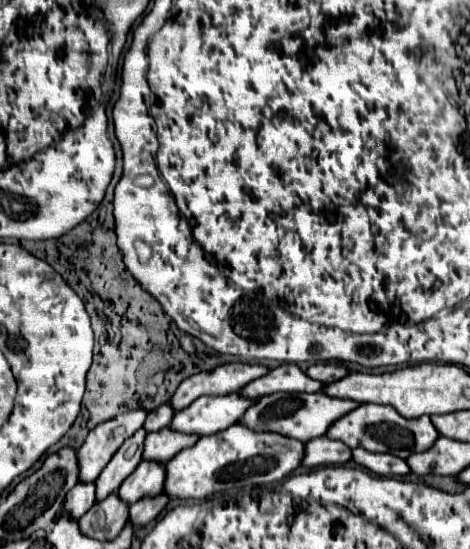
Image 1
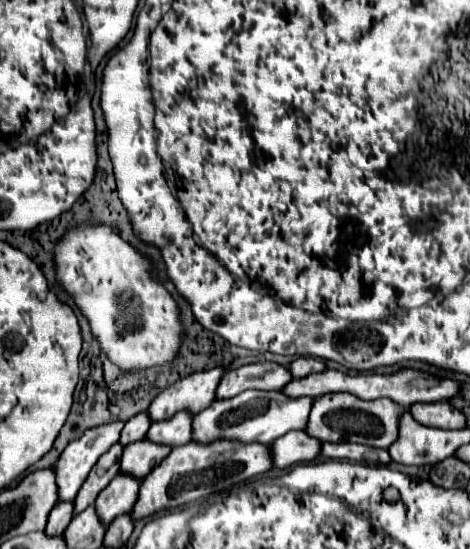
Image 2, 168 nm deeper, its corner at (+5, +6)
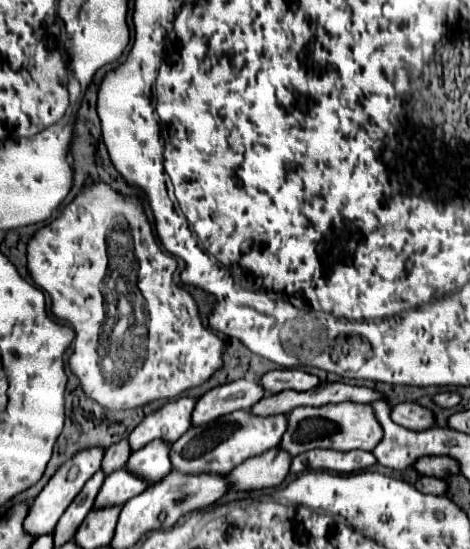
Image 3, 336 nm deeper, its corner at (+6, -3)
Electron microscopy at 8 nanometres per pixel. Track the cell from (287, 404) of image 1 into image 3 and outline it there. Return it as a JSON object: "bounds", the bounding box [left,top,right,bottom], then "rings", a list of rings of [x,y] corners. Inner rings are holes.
{"bounds":[169,410,285,474],"rings":[[[237,410],[229,416],[217,418],[201,428],[189,428],[177,442],[171,444],[169,460],[173,470],[183,474],[227,474],[237,464],[245,462],[251,456],[267,452],[277,446],[281,440],[281,432],[285,432],[285,414],[279,416],[253,416],[249,410]]]}

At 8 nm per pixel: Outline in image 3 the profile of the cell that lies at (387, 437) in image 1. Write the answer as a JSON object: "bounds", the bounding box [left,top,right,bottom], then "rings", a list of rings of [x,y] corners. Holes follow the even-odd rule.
{"bounds":[279,402,381,456],"rings":[[[341,402],[341,404],[327,404],[319,408],[293,408],[287,414],[287,430],[279,442],[279,448],[291,456],[313,448],[333,448],[333,450],[365,450],[371,452],[375,444],[381,440],[381,426],[373,416],[371,404],[355,404],[355,402]]]}

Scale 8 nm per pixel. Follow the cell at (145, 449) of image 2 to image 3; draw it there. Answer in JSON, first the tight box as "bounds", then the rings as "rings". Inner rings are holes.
{"bounds":[93,468,145,508],"rings":[[[123,468],[121,472],[113,472],[113,476],[105,478],[93,508],[123,506],[127,500],[141,494],[143,490],[145,490],[145,484],[141,484],[141,480],[133,480],[133,476],[129,476],[129,472],[125,472]]]}

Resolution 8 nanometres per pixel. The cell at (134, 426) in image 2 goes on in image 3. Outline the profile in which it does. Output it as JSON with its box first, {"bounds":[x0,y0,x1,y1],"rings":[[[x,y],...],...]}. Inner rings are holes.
{"bounds":[101,440,129,476],"rings":[[[127,440],[123,442],[117,442],[113,444],[111,448],[105,450],[105,456],[103,456],[103,462],[101,462],[101,470],[105,472],[105,476],[121,470],[125,466],[125,460],[129,458],[129,446],[127,446]]]}

